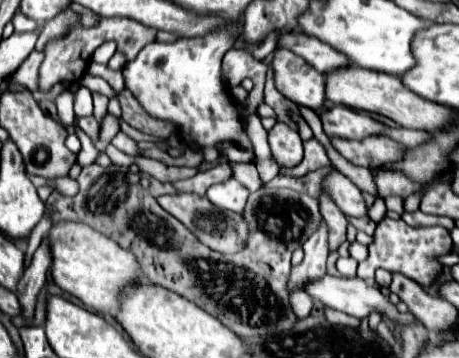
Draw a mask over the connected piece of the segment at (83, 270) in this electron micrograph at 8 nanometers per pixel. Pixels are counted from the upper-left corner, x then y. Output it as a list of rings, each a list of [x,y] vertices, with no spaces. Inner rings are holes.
[[[58,221],[48,231],[52,233],[52,279],[54,283],[80,299],[86,307],[96,313],[116,315],[120,289],[128,283],[138,281],[142,275],[140,265],[132,257],[132,253],[118,247],[110,237],[90,229],[84,223],[66,223]]]

